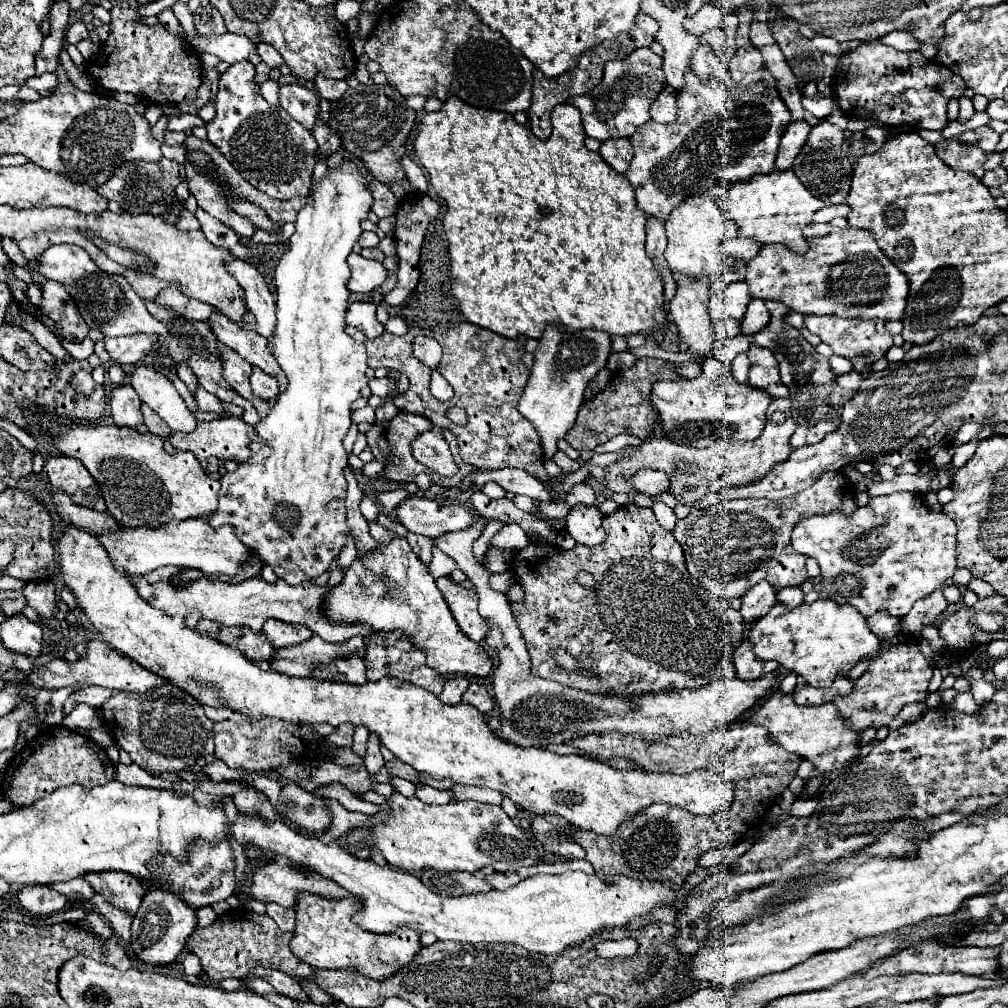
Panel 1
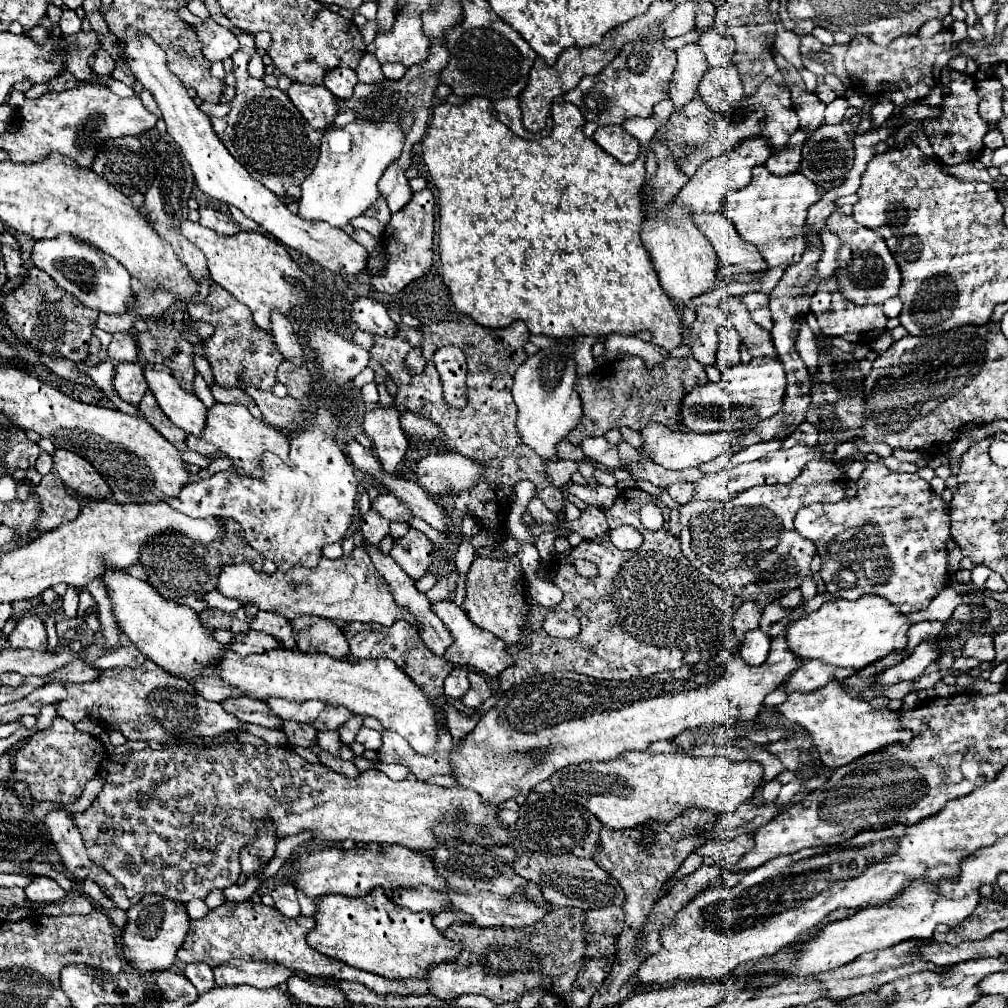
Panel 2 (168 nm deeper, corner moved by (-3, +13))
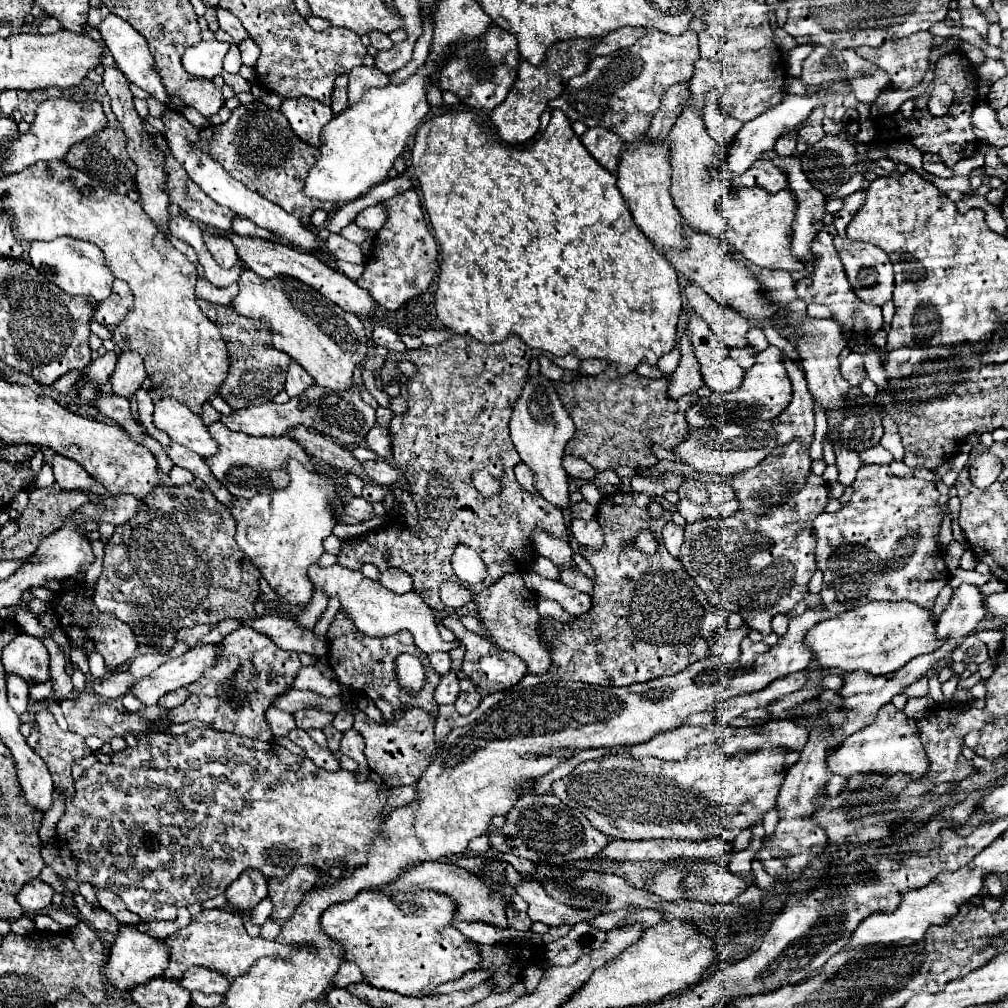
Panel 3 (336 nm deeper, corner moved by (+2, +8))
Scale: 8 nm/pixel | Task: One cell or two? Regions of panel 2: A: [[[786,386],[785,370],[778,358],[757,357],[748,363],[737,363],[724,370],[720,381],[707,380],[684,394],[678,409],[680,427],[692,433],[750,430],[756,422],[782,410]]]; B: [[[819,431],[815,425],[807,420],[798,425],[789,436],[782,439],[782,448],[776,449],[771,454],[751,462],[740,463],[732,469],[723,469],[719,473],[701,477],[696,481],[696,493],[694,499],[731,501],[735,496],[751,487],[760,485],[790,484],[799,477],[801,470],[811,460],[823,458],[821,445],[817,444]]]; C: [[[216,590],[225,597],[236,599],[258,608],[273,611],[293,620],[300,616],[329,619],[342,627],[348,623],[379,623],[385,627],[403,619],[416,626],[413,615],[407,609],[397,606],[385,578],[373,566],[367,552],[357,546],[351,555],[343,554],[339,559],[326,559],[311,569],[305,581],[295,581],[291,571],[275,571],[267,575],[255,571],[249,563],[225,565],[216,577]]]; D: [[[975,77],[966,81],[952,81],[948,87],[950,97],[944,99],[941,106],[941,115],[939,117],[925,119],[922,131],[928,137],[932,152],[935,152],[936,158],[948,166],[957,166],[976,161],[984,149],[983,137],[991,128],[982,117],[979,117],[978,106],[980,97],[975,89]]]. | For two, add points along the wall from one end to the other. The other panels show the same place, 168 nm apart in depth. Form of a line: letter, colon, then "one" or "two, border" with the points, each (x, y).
A: one
B: two, border (816, 444), (809, 445), (797, 442), (789, 447), (782, 448)
C: one
D: one

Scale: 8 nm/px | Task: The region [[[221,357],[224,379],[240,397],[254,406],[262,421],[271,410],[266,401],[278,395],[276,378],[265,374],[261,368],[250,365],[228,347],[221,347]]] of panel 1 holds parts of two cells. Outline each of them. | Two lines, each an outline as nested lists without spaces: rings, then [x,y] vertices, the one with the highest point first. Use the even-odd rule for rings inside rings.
[[[221,347],[221,357],[224,379],[240,397],[254,406],[256,413],[259,414],[260,421],[262,421],[263,418],[268,416],[271,408],[266,402],[267,400],[262,400],[253,393],[251,388],[253,365],[250,365],[248,361],[244,361],[244,358],[228,347]]]
[[[253,366],[251,375],[251,388],[254,395],[262,400],[270,400],[278,395],[278,382],[276,378],[265,374],[261,368]]]

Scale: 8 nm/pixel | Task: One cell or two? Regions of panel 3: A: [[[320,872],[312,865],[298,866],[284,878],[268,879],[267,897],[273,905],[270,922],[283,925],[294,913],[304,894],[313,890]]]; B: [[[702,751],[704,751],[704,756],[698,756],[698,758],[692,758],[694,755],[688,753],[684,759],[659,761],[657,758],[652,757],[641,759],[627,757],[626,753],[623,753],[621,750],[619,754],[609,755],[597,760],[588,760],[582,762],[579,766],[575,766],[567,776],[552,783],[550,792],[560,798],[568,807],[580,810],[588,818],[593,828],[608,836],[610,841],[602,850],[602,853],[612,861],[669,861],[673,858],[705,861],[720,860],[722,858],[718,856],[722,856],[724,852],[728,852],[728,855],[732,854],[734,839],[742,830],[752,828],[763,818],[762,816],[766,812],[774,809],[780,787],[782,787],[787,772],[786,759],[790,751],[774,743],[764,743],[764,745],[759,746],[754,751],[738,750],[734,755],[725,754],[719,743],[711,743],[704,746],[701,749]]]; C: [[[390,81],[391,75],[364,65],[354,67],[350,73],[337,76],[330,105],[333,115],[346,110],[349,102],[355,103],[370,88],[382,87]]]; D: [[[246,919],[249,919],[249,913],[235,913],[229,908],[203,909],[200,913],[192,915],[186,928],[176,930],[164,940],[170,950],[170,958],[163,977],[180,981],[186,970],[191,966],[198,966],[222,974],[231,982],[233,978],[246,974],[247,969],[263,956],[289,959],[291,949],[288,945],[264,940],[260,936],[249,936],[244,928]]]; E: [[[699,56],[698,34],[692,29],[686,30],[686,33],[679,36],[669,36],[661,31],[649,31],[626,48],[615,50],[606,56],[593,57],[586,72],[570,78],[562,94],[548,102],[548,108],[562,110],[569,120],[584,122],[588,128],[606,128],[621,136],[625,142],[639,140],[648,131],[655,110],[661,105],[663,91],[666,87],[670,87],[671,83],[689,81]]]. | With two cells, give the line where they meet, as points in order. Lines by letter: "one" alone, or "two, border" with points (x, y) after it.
A: one
B: two, border (610, 840), (618, 838), (631, 840), (674, 838), (702, 841), (715, 837), (731, 847)
C: two, border (348, 73), (346, 89), (349, 101)
D: one
E: one

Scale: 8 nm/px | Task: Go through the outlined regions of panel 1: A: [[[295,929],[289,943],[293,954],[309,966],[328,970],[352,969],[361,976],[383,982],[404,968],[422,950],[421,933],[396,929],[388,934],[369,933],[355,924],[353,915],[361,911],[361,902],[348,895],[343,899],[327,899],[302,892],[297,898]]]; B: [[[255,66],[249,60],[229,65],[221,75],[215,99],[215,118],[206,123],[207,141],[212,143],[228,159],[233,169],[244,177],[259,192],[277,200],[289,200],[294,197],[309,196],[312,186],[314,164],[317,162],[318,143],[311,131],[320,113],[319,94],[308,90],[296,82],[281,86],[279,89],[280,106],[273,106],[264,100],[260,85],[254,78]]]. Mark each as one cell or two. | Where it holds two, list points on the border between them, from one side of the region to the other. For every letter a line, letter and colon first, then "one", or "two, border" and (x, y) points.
A: one
B: two, border (279, 106), (295, 119), (310, 131)

